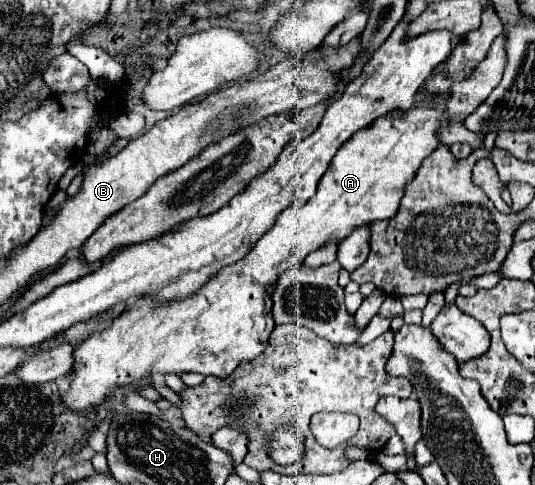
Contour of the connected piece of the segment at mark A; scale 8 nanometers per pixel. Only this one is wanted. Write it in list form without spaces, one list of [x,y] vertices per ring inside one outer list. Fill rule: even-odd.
[[[439,101],[439,109],[411,109],[407,117],[403,117],[403,113],[391,115],[381,117],[379,121],[375,121],[373,127],[355,133],[355,137],[351,137],[351,141],[347,141],[333,157],[327,173],[319,181],[317,193],[303,207],[291,207],[281,211],[277,215],[275,225],[255,243],[255,247],[241,261],[223,267],[215,275],[215,281],[211,281],[211,285],[205,285],[199,293],[195,293],[195,297],[189,297],[187,301],[177,301],[175,305],[151,305],[151,301],[131,301],[131,305],[127,305],[127,309],[109,327],[91,333],[73,353],[73,381],[69,389],[61,393],[61,401],[71,411],[91,413],[109,395],[113,395],[117,387],[137,383],[143,377],[149,379],[153,373],[203,373],[227,379],[241,361],[249,361],[251,357],[263,353],[275,325],[271,317],[271,291],[279,275],[295,265],[301,265],[311,251],[323,247],[325,243],[343,241],[343,237],[347,237],[351,229],[377,219],[395,217],[405,183],[411,181],[423,157],[431,155],[439,145],[437,131],[441,129],[439,121],[443,121],[443,101]]]

